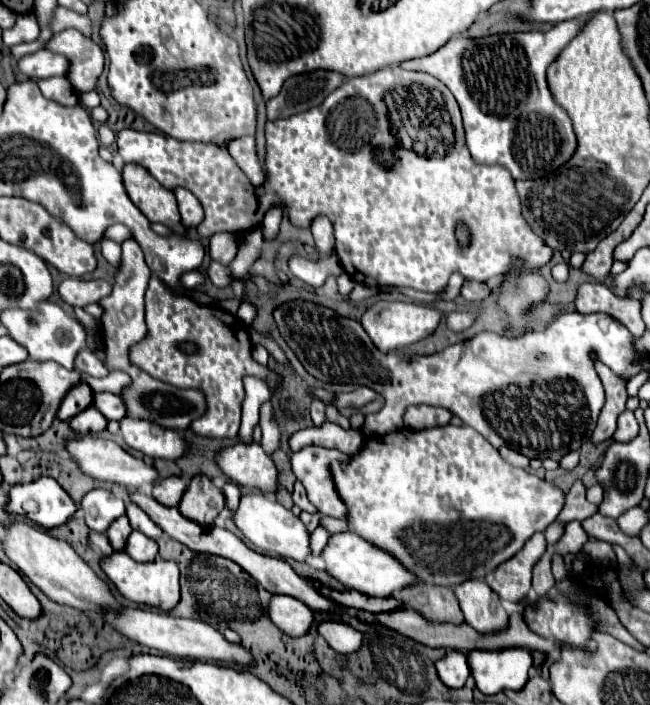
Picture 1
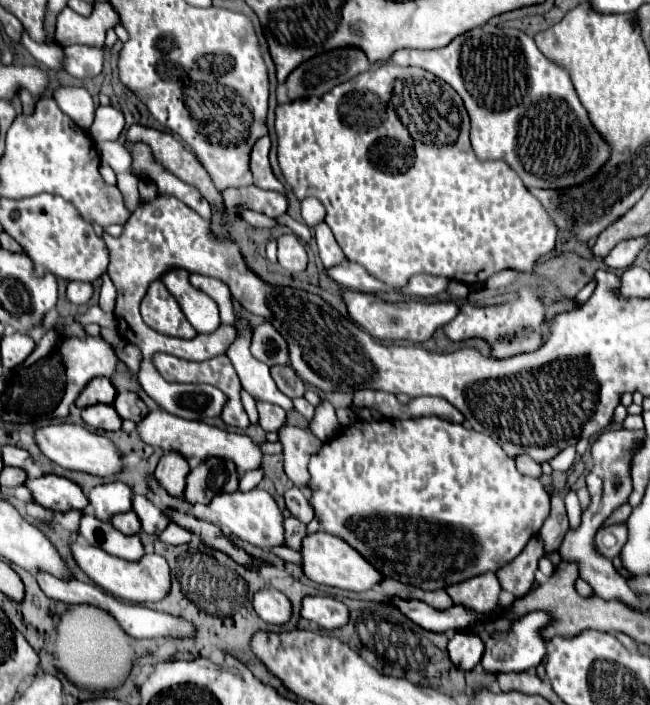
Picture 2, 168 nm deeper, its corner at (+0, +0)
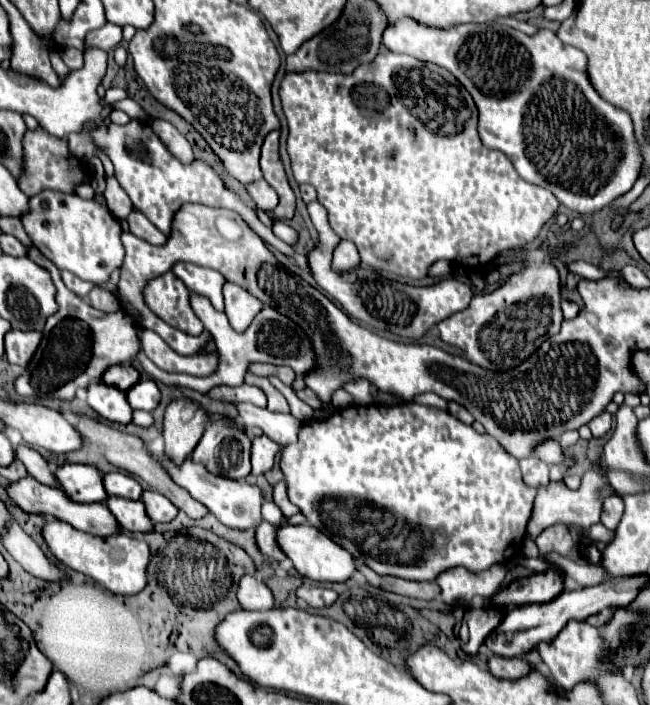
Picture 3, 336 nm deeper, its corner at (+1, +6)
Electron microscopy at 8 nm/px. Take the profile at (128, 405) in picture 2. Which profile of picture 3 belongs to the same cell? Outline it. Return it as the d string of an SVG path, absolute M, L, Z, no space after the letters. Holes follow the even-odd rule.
M141 379L127 391L127 399L133 409L153 411L161 401L161 391L153 379Z

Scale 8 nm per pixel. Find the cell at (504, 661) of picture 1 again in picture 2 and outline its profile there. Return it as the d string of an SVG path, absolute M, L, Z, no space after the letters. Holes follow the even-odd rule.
M528 613L514 621L512 631L506 635L506 641L512 647L512 655L492 659L492 645L494 639L486 641L486 651L482 655L480 665L488 673L518 673L528 671L532 667L538 667L542 657L546 655L546 641L540 637L540 629L548 625L550 617L548 613Z

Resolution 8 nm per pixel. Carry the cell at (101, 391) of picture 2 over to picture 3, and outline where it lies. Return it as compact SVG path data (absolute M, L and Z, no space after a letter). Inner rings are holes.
M115 365L115 367L109 367L103 375L103 381L107 385L115 385L117 389L131 389L137 381L139 381L141 373L135 365Z

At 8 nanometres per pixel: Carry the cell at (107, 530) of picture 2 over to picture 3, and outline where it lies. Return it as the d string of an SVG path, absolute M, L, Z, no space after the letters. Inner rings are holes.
M29 475L11 483L11 485L7 485L5 491L7 491L9 499L17 507L21 507L25 513L37 513L37 515L61 519L61 521L69 523L71 527L75 527L77 531L85 531L85 533L91 533L91 535L97 535L97 537L109 537L115 531L119 531L119 525L115 523L115 517L111 515L111 511L107 511L105 503L77 503L77 501L71 501L59 487L41 485L35 479L31 479Z

